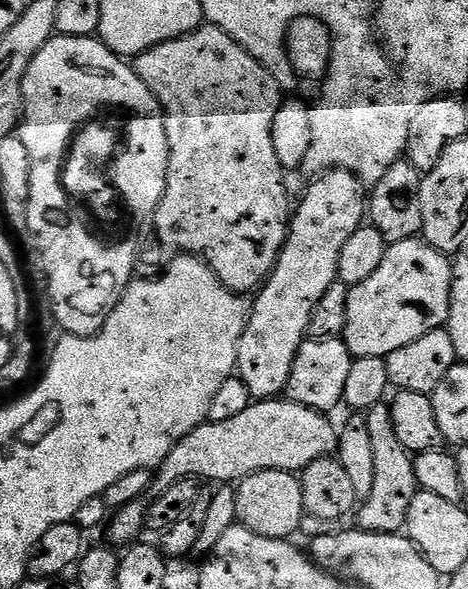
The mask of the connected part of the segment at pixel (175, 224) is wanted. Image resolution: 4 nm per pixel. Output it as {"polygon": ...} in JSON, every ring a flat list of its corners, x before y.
{"polygon":[[201,25,188,35,183,35,177,39,171,39,165,43,159,43,156,47,151,47,148,51,143,51,141,55,135,56,134,70,136,76,145,83,154,93,154,97,160,103,160,109,164,116,166,125,166,137,168,138,168,176,166,177,166,193,158,205,154,216,156,223,156,239,160,242,160,248,152,251,148,259,157,269,163,268,169,261,182,256,194,255,204,260,208,268,217,275,224,283,224,286,237,293,255,292,272,274,272,268,276,266,284,242,288,239,288,229,286,226,286,211,284,206,288,203,288,187,284,184,286,172,280,166,278,153,274,153,274,141,272,140,272,126,274,125,274,113,278,113,282,102,282,92,278,81,242,49,240,43,235,43,230,36,222,29,211,25]]}

